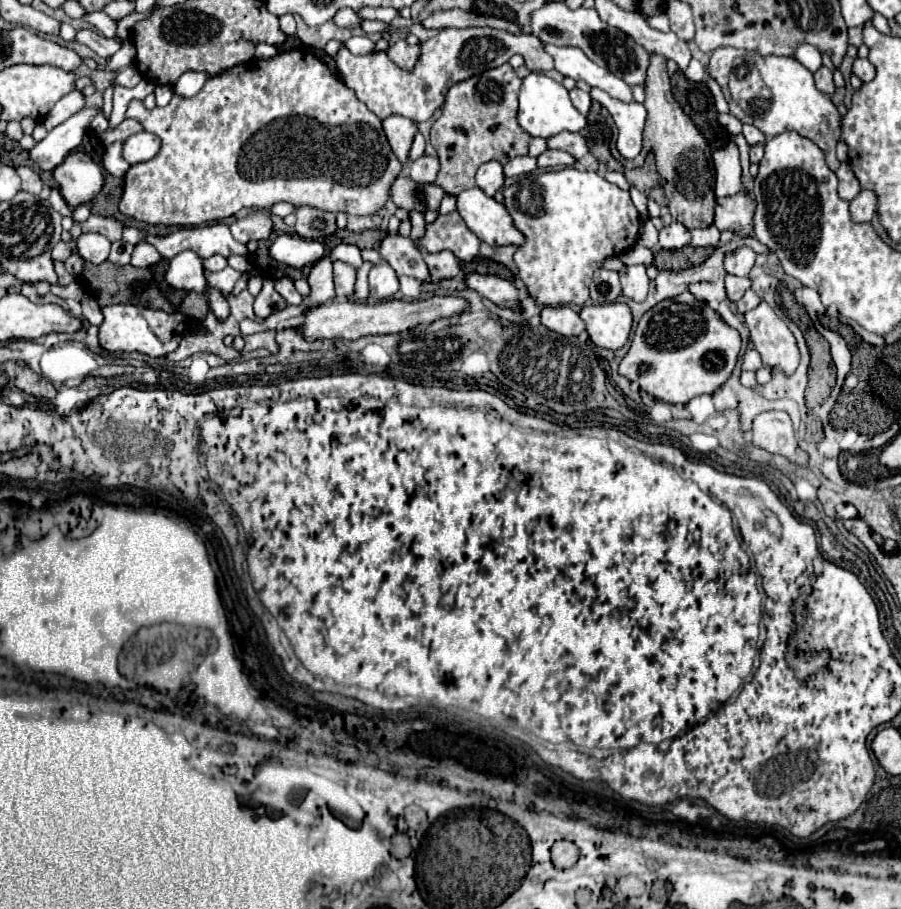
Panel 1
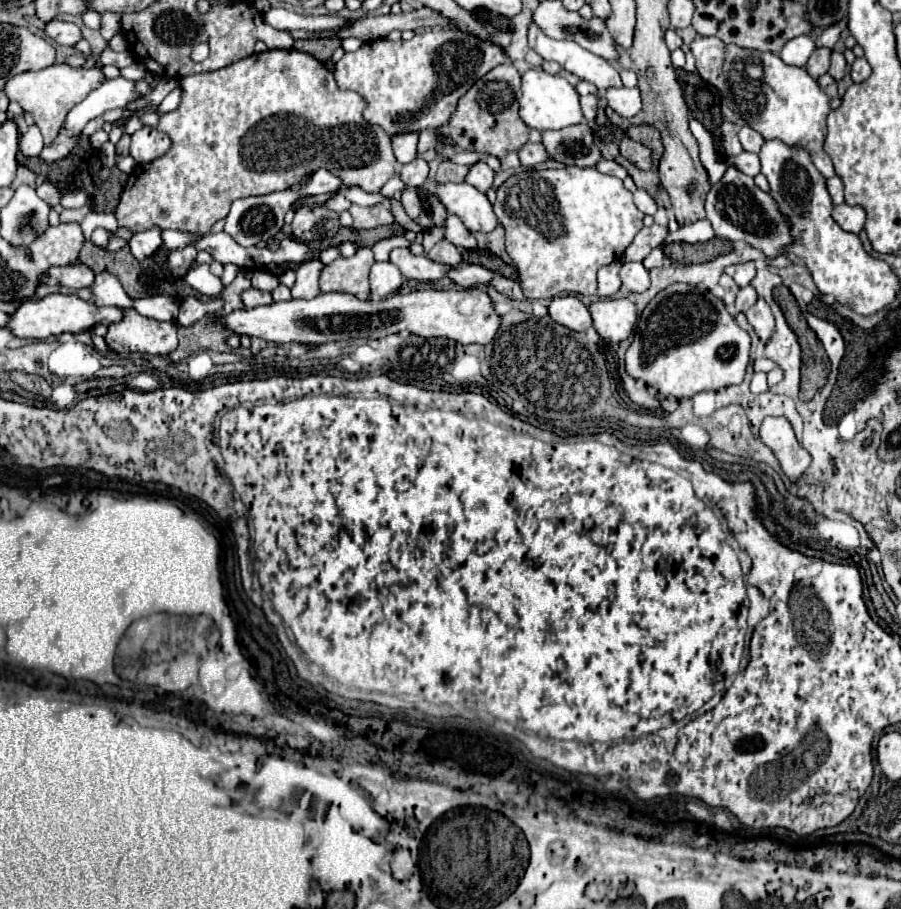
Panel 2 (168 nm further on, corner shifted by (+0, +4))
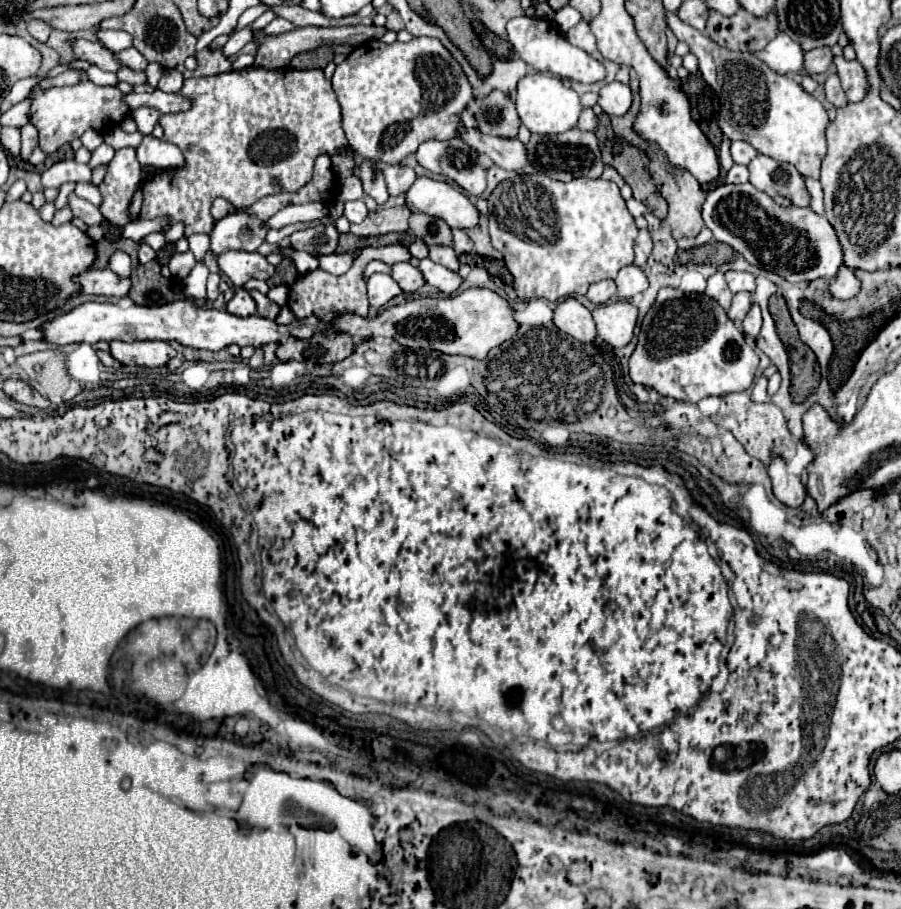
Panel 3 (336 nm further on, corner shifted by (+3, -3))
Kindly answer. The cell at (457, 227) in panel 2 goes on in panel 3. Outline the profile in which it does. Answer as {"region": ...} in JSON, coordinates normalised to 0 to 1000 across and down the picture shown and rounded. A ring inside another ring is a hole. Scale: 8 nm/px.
{"region":[[[504,251],[504,253],[502,253],[502,260],[504,260],[502,273],[504,273],[508,279],[513,279],[513,277],[524,277],[524,275],[526,275],[526,268],[524,268],[524,264],[519,262],[519,257],[517,257],[515,253]]]}

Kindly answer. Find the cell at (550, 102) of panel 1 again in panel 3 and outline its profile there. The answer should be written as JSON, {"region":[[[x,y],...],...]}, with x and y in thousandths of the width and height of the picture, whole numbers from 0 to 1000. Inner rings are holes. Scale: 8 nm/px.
{"region":[[[584,81],[575,90],[573,121],[579,136],[590,147],[619,147],[639,139],[642,128],[646,123],[646,114],[644,114],[642,103],[635,97],[624,95],[622,86],[606,84],[606,81]]]}

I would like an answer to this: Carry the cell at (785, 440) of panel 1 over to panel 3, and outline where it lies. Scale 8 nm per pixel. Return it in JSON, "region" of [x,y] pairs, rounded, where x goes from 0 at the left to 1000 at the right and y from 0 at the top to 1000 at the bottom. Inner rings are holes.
{"region":[[[859,499],[855,502],[855,510],[852,510],[852,524],[857,528],[857,539],[859,539],[859,546],[870,552],[872,557],[888,557],[892,552],[892,535],[888,530],[886,524],[881,521],[875,521],[872,519],[872,508],[866,499]]]}

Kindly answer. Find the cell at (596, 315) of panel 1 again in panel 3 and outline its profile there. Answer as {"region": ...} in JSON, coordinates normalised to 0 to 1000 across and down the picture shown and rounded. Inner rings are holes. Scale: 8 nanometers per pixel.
{"region":[[[688,330],[681,334],[664,337],[664,339],[659,339],[657,348],[659,348],[661,361],[664,361],[664,370],[673,378],[677,378],[681,383],[690,383],[701,374],[708,341],[699,332]]]}

